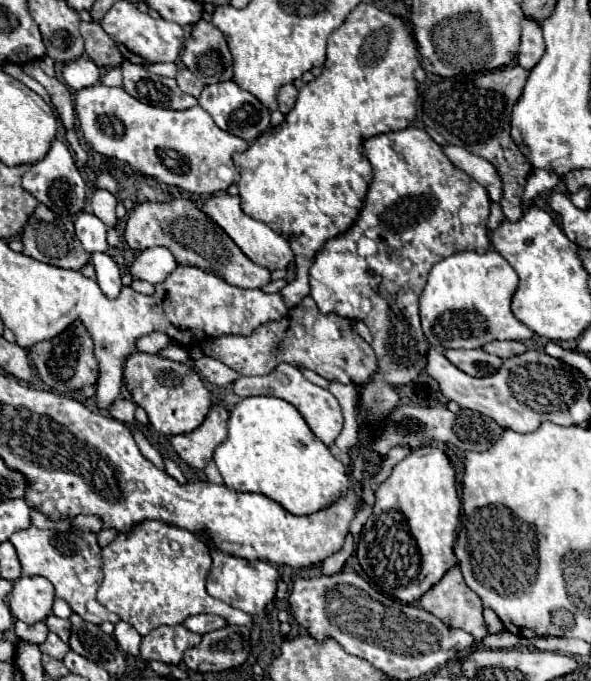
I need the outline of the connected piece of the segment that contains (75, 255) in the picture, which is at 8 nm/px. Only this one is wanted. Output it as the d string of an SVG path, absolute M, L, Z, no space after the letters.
M38 205L34 215L28 219L28 223L22 231L22 243L24 243L24 253L28 257L48 263L48 265L62 267L62 269L82 269L90 261L90 255L84 251L84 247L80 245L80 241L74 233L74 225L72 225L70 217L60 217L44 205Z

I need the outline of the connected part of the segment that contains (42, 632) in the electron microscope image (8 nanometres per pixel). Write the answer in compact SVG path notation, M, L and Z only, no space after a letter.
M16 621L14 631L16 631L18 639L34 643L34 645L42 645L46 641L46 635L48 635L48 627L42 621L34 623L34 625L26 625L24 621Z

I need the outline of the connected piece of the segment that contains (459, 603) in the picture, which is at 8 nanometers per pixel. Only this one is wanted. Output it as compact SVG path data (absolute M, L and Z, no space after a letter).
M454 565L422 599L420 599L420 607L424 607L428 613L436 615L442 623L450 625L450 627L458 627L458 629L464 629L466 633L470 633L476 643L482 643L484 637L488 637L488 629L486 629L486 623L484 623L484 617L482 617L482 601L480 597L476 597L476 593L472 593L472 589L468 589L468 585L464 583L464 577L462 577L462 571L458 565Z

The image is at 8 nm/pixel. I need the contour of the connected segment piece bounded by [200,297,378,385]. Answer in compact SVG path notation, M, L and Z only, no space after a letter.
M306 297L294 309L290 309L288 329L286 317L282 317L280 321L262 325L250 337L224 335L216 339L204 339L200 349L204 355L232 367L238 375L268 375L280 361L288 361L290 365L304 365L328 381L364 385L374 373L378 373L378 361L372 347L352 329L354 323L356 319L340 317L336 313L322 315L316 309L316 303Z

